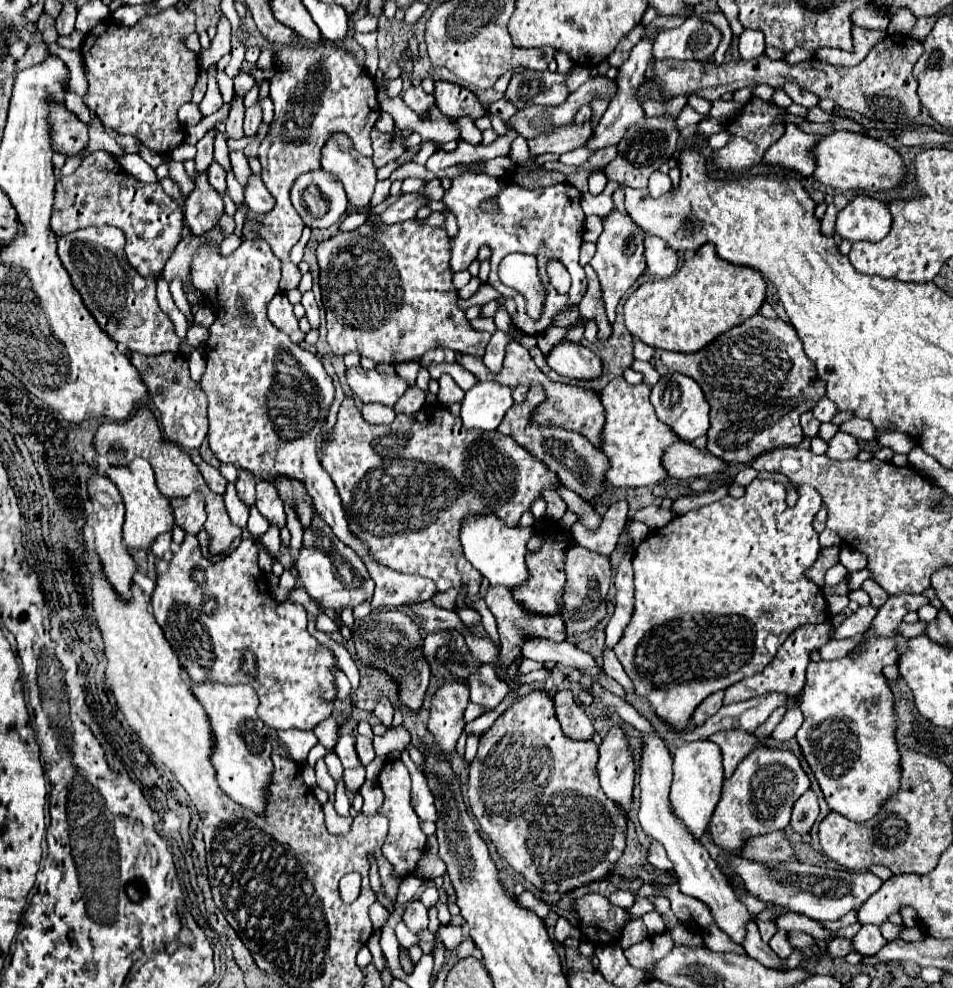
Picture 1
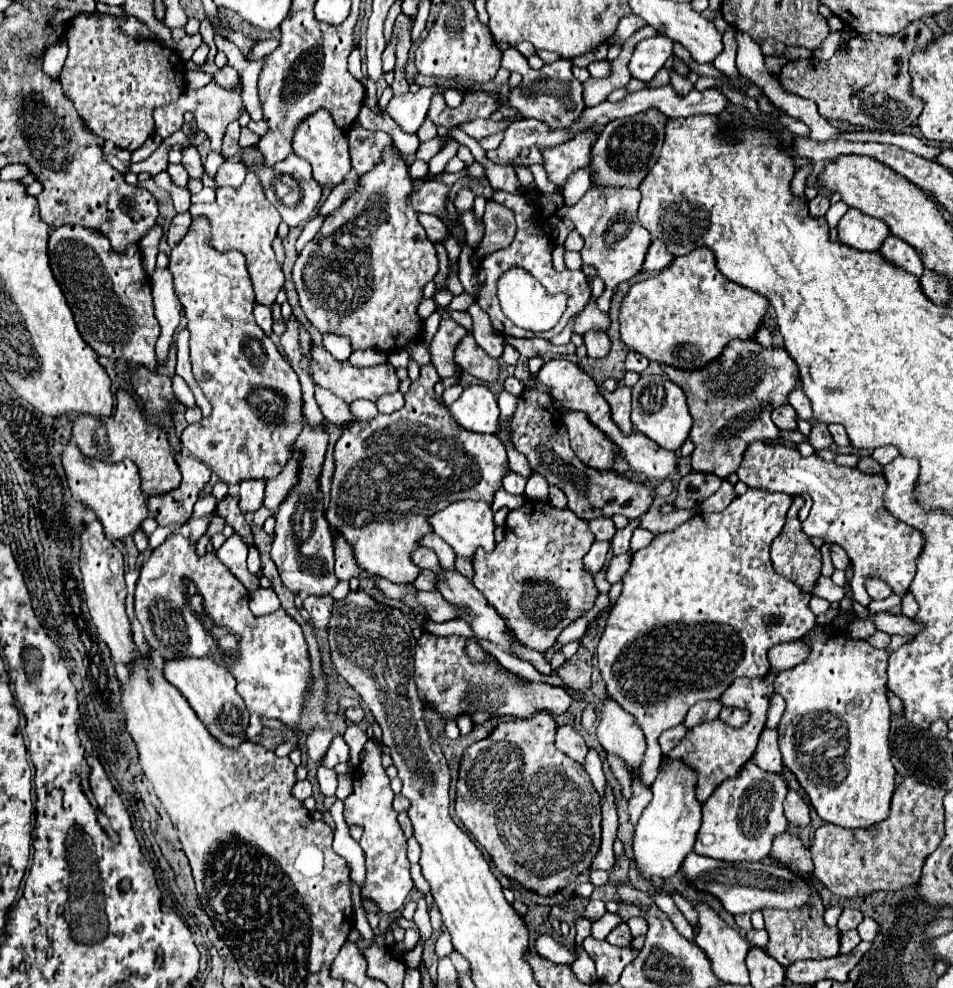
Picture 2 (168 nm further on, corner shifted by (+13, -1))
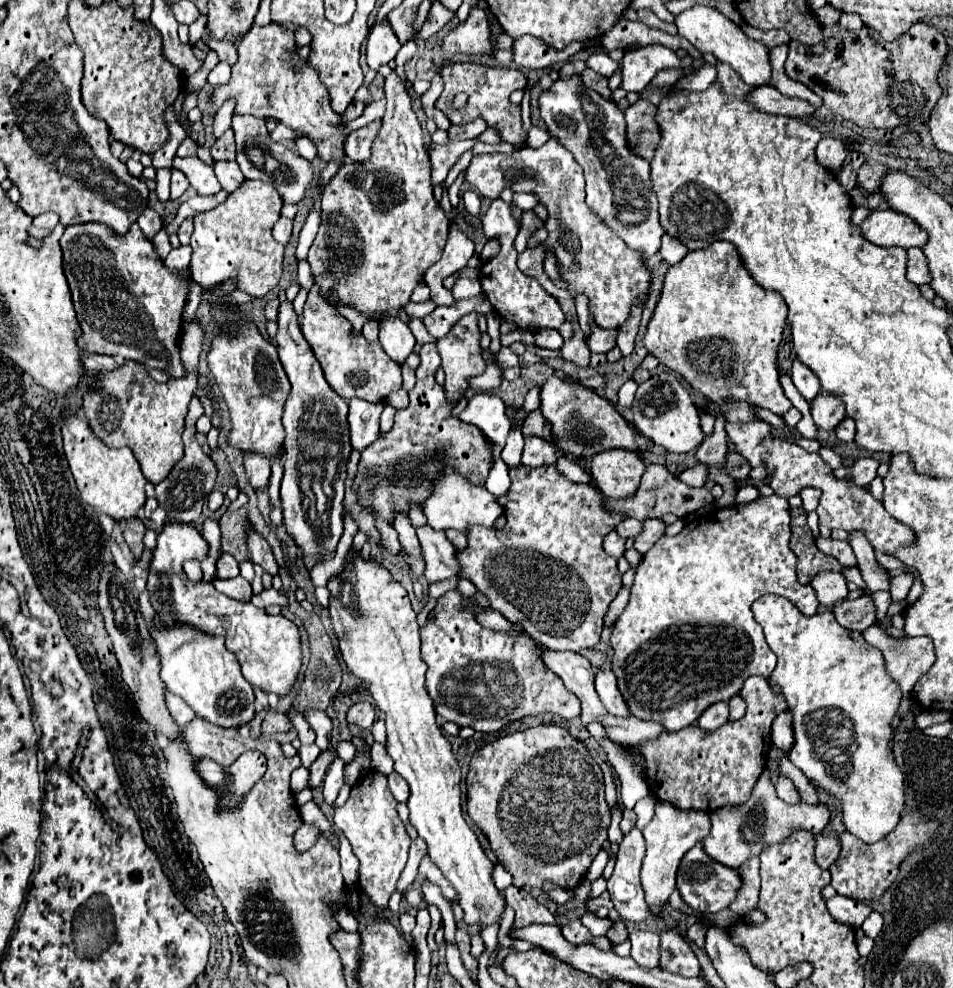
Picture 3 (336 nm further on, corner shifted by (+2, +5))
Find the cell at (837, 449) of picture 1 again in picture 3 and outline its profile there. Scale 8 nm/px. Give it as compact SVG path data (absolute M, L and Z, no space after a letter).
M819 394L811 404L811 414L819 430L833 432L839 426L839 422L845 418L845 408L839 402L839 398Z

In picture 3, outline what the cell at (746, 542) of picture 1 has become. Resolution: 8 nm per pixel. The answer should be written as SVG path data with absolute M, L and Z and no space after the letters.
M775 494L771 496L759 496L757 500L749 502L749 504L735 504L735 506L729 506L729 508L721 508L713 514L709 514L707 518L699 518L699 520L691 520L687 522L687 526L683 528L681 534L669 538L669 536L661 536L655 546L643 556L639 568L637 568L637 574L635 574L635 582L631 586L631 598L629 598L629 604L625 608L625 612L617 618L617 622L613 624L613 632L611 632L611 646L613 646L613 674L617 676L617 686L631 710L633 716L641 718L641 720L653 720L653 722L659 722L663 724L667 730L681 730L689 724L693 724L699 714L715 704L715 702L721 702L721 700L731 700L735 694L739 694L743 682L757 674L757 676L771 676L777 660L775 660L775 654L771 652L771 648L767 648L767 642L765 642L765 636L763 636L763 630L759 628L759 624L755 622L753 618L753 612L751 612L751 604L763 596L763 594L777 594L777 596L785 596L787 600L791 600L805 616L815 616L817 614L817 608L819 608L819 600L815 596L815 590L809 586L809 584L799 584L797 580L797 558L795 554L789 550L789 536L791 536L791 506L785 498L779 498Z

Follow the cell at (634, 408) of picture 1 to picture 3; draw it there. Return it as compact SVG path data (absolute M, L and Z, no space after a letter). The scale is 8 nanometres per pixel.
M629 380L629 382L625 382L621 386L621 390L619 390L619 406L621 408L631 408L633 398L635 398L635 392L637 392L637 386L639 384L635 380Z

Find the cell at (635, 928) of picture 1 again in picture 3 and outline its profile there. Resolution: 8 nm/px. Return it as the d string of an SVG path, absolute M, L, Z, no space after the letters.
M615 922L615 926L611 928L611 932L607 932L607 938L613 942L613 944L621 944L623 940L629 938L629 932L627 932L627 926L625 922Z

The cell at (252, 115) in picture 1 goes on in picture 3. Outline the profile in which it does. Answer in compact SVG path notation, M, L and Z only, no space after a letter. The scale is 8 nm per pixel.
M231 128L213 144L211 156L215 160L235 160L235 132Z

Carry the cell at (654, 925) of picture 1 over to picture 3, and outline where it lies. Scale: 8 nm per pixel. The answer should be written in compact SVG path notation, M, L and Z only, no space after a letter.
M635 930L629 936L633 948L631 958L643 968L655 968L659 964L659 934L651 930Z

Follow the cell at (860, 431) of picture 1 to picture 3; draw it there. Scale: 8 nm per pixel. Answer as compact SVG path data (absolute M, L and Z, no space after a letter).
M845 418L837 428L835 434L841 442L853 442L855 440L855 422L851 418Z

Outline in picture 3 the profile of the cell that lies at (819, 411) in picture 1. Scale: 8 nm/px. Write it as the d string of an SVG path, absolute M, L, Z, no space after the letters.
M795 360L793 366L791 366L791 378L793 378L793 384L797 386L797 390L801 392L801 396L807 402L813 402L815 396L821 392L817 376L807 366L799 364L799 360Z

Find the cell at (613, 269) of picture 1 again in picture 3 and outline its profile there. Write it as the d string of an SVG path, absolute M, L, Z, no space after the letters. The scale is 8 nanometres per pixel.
M575 74L555 80L549 90L541 92L539 110L549 132L555 134L583 166L587 180L587 206L591 212L625 240L629 248L641 250L643 260L659 252L665 230L659 224L657 198L649 180L649 164L629 152L625 140L625 118L619 106L585 88L581 76Z

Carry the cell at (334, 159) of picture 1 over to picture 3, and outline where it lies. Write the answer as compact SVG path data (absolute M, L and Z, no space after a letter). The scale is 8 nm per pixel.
M269 24L263 28L253 26L237 44L239 60L233 66L231 80L213 88L209 104L219 110L229 98L235 98L235 112L251 114L255 118L275 118L291 130L303 132L317 148L317 156L323 162L345 164L343 142L347 140L347 124L341 114L333 112L327 88L319 82L317 72L303 60L293 56L295 38L293 30L281 24Z

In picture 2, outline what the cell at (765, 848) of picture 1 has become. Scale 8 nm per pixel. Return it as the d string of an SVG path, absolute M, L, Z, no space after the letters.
M782 834L780 838L774 838L770 854L800 874L810 874L814 870L810 850L802 844L800 838L792 834Z

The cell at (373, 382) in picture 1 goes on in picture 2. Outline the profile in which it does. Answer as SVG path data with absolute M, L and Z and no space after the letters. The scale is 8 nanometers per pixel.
M312 344L312 348L310 348L310 372L312 372L312 380L316 382L316 386L334 392L348 404L352 404L354 400L362 400L362 398L376 402L384 394L394 394L398 390L398 382L400 382L394 372L394 366L390 362L376 364L370 368L356 368L350 362L336 360L322 344Z

